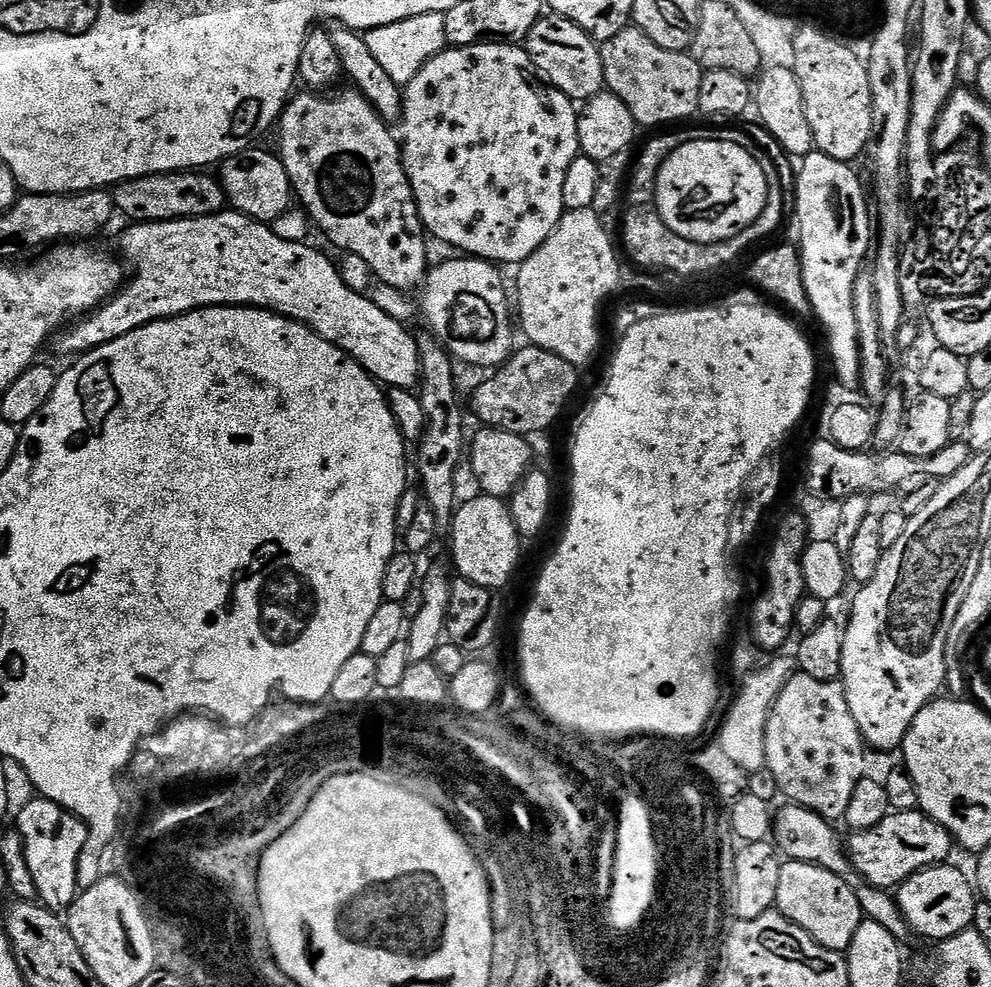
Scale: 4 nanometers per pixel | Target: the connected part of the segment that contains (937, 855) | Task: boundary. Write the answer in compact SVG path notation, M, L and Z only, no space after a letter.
M889 811L886 818L882 818L877 825L872 828L856 830L851 833L852 837L847 837L846 851L848 860L852 864L852 871L860 875L861 881L872 885L873 888L883 888L885 890L895 889L897 886L908 880L915 872L920 872L923 868L932 868L935 864L945 863L949 859L954 841L944 827L938 822L934 822L925 812L894 812Z

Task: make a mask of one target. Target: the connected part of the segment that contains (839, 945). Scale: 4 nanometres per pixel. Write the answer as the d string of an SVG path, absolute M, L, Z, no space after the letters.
M785 859L780 865L776 887L775 911L780 912L794 926L798 926L831 952L847 953L848 946L862 919L856 891L838 874L822 870L810 862Z

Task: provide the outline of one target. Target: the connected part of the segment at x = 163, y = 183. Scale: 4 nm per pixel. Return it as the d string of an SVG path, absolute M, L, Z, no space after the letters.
M189 170L187 172L163 172L157 176L143 176L126 180L111 189L112 206L120 212L128 222L147 222L153 224L159 220L190 220L194 216L212 216L215 212L225 211L224 188L215 175L207 176L204 170Z

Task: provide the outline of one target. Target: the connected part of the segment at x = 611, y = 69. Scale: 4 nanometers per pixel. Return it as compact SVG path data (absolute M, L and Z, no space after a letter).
M635 26L623 28L618 34L614 34L614 38L603 41L603 43L599 45L599 49L600 57L602 58L602 66L604 67L604 88L607 89L607 91L612 92L618 98L622 98L622 102L626 102L626 107L630 109L630 114L634 114L637 125L644 127L645 124L645 126L648 128L656 128L659 126L659 124L670 124L666 126L672 126L675 125L672 124L675 122L675 120L684 120L687 118L687 116L692 116L694 114L697 115L700 107L700 103L698 102L698 90L700 89L700 83L704 77L704 72L702 71L697 60L693 58L693 56L691 56L691 54L689 54L687 51L675 52L674 50L666 50L662 46L658 46L656 43L654 43L643 30Z

